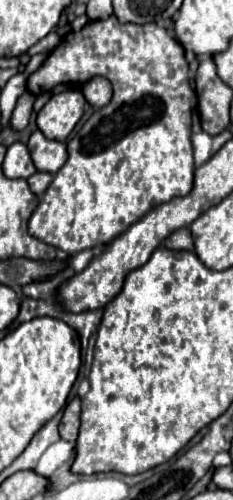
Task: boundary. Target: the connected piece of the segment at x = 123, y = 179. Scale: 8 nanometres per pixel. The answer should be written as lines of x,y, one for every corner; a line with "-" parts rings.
110,16
106,20
94,20
82,30
68,32
62,38
62,42
48,54
44,64
34,74
30,74
28,92
38,96
58,84
84,84
94,76
104,76
114,86
114,98
104,108
96,110
96,114
86,120
76,136
66,142
68,160
54,174
52,184
48,186
44,198
28,222
28,232
34,238
72,256
82,250
108,244
152,208
170,202
176,196
186,196
192,190
194,158
190,142
190,98
194,96
194,90
190,88
186,74
188,62
184,58
184,48
176,38
156,24
120,24
116,16

